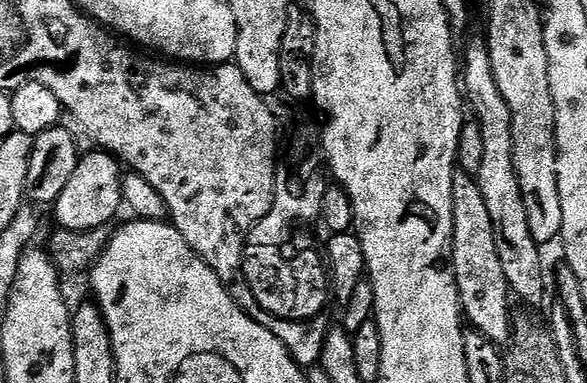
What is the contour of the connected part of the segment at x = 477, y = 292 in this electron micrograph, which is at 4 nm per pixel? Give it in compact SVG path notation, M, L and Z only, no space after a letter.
M457 171L452 177L452 206L454 207L452 270L456 276L456 290L460 296L463 316L467 324L483 337L497 343L507 342L510 337L510 324L508 325L510 290L506 283L506 275L502 275L502 262L498 259L494 223L490 223L486 199L482 199L480 184L476 182L473 174Z

